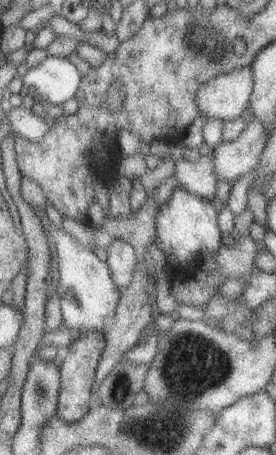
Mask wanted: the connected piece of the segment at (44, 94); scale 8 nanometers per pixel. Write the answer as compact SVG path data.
M46 56L46 59L26 68L16 84L34 87L34 93L49 106L62 105L77 90L81 75L67 58Z

